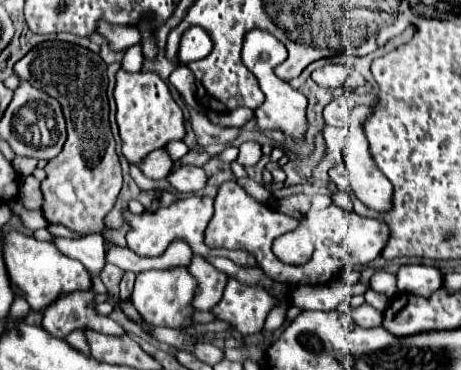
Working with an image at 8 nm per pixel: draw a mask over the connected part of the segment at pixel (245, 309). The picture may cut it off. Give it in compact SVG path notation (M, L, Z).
M230 277L224 297L214 307L214 313L220 321L232 323L242 335L252 335L262 331L262 325L276 303L278 299L266 293L264 287L248 287Z

